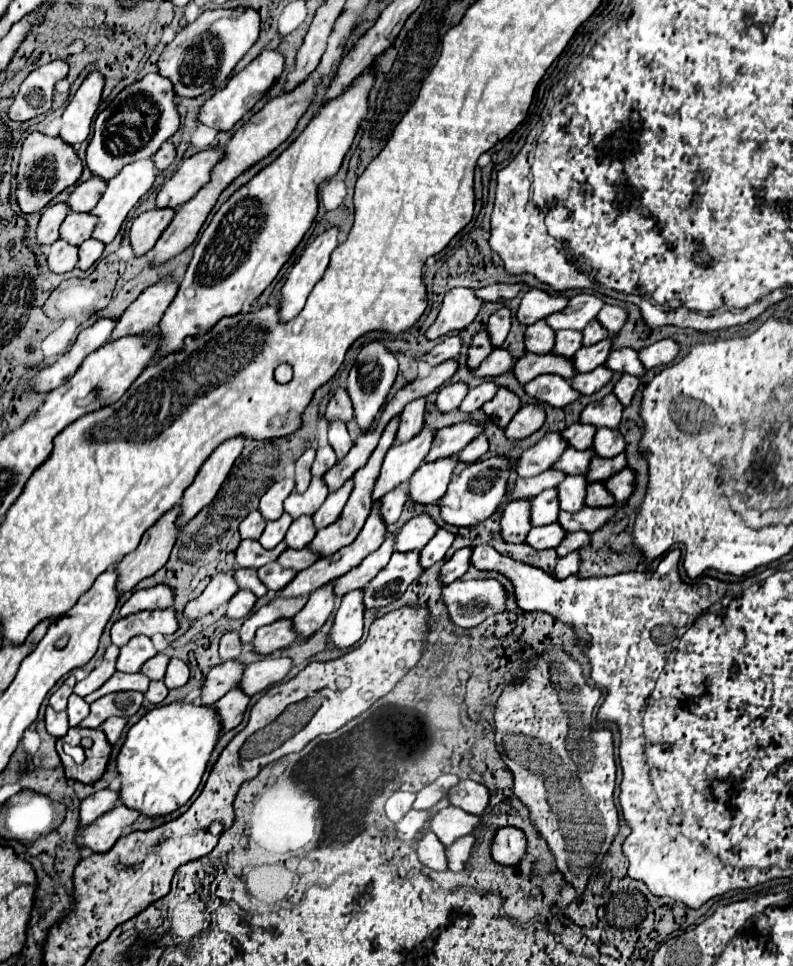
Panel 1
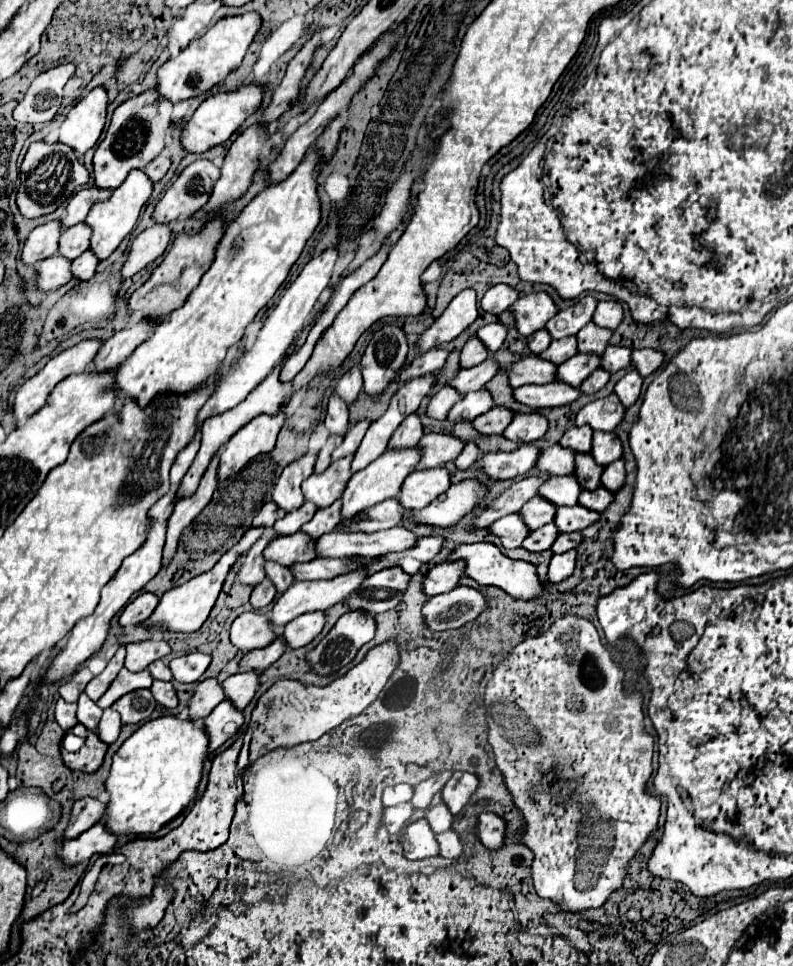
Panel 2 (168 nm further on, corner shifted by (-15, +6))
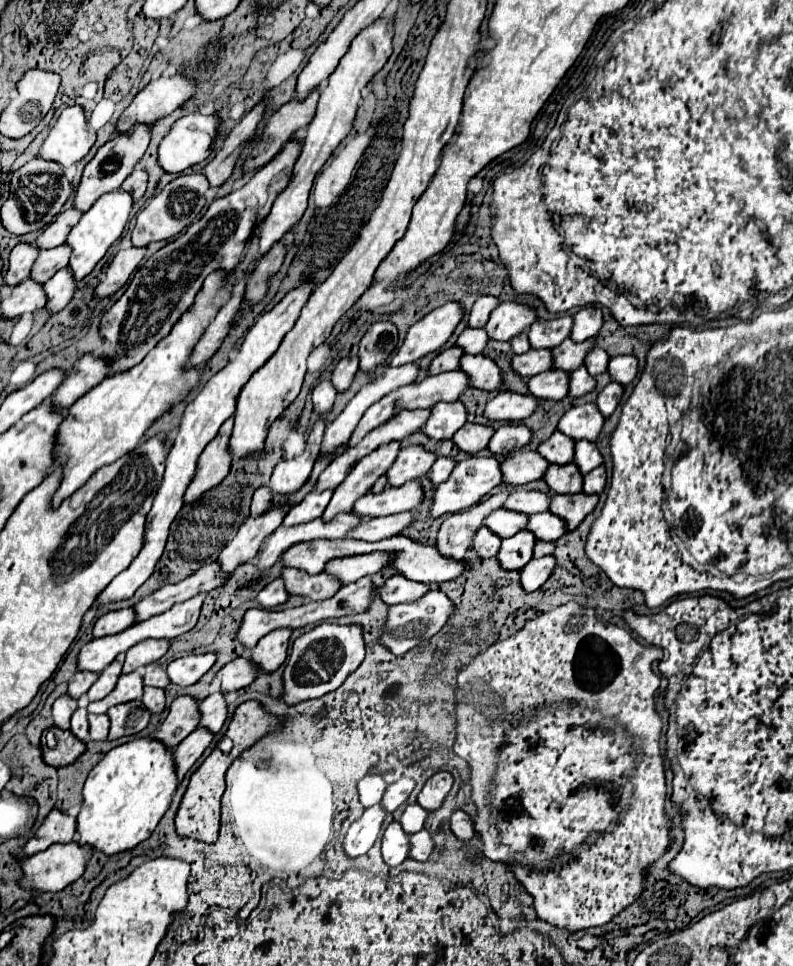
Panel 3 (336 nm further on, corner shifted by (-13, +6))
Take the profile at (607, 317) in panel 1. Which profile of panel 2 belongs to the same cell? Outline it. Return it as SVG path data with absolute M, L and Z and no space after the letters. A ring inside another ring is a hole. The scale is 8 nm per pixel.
M601 301L601 303L597 303L595 317L591 321L595 325L599 325L599 327L615 329L615 325L619 325L621 319L623 319L621 303L617 303L617 301Z

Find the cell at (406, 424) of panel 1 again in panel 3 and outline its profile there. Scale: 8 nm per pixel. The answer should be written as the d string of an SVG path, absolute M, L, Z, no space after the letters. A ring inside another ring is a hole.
M389 441L389 443L381 445L379 449L375 449L373 453L365 455L353 467L353 471L347 475L347 479L335 489L335 493L333 493L325 513L321 515L321 519L331 521L339 513L351 513L357 497L363 497L373 487L377 477L383 475L393 465L399 451L401 451L401 443Z

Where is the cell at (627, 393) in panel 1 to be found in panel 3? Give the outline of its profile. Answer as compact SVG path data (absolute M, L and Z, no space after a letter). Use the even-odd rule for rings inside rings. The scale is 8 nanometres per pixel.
M611 381L611 383L599 393L597 405L601 407L601 413L603 413L605 417L609 417L609 415L617 409L617 405L619 405L619 401L621 401L621 395L623 395L623 387L621 387L617 381Z

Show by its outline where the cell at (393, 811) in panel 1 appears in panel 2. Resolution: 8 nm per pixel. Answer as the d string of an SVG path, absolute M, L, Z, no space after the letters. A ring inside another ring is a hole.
M399 783L395 785L389 785L383 789L383 797L381 797L381 803L383 807L389 807L389 805L397 805L397 803L405 803L411 799L411 787L407 783Z

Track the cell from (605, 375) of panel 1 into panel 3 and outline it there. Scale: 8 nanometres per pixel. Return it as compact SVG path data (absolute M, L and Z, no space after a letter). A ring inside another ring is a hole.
M585 367L581 369L575 369L571 373L571 381L569 381L569 395L573 397L581 397L581 395L587 395L589 391L595 389L595 379L587 373Z

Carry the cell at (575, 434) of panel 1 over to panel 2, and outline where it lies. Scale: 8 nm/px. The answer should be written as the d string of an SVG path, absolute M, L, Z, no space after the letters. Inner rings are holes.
M571 427L559 439L559 445L565 449L575 449L575 453L589 453L591 451L591 429L585 427Z

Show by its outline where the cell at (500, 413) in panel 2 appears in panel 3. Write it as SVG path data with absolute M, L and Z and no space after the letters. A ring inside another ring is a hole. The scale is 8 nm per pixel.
M465 423L455 435L453 435L453 441L455 445L461 447L461 451L467 451L467 453L477 453L481 449L485 449L489 445L489 439L491 435L495 433L493 427L489 425L479 425L479 423Z

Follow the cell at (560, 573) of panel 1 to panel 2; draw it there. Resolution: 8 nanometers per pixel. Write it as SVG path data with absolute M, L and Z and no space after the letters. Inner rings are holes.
M571 549L567 553L561 553L561 555L553 555L551 561L549 561L547 581L559 583L565 577L569 577L573 569L575 569L575 549Z

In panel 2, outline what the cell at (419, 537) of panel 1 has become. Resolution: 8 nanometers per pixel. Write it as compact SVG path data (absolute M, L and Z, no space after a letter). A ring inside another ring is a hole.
M393 527L375 533L325 533L317 539L319 557L379 557L391 551L403 551L415 545L417 537L405 527Z

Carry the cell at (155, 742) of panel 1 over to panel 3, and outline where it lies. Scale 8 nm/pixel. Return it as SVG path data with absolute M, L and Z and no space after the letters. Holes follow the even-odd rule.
M139 737L111 749L89 773L83 787L83 809L77 815L79 843L89 843L107 855L133 849L149 839L171 807L177 791L177 765L173 749L155 737Z

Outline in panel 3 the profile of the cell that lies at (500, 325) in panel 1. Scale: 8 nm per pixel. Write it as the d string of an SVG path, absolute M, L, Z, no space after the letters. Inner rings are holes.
M467 327L467 329L459 335L457 345L463 347L463 351L469 353L469 355L479 355L479 353L483 353L487 341L489 341L489 335L487 335L487 331L485 331L483 327L477 327L477 329Z

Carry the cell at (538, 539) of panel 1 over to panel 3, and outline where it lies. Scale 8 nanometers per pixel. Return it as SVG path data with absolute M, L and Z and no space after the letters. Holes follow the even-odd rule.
M523 529L521 533L507 537L501 543L501 553L497 555L497 559L501 561L503 569L519 569L525 567L531 559L533 559L533 547L535 547L537 539L531 531Z

